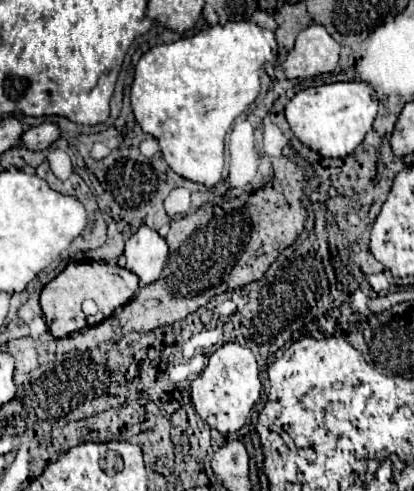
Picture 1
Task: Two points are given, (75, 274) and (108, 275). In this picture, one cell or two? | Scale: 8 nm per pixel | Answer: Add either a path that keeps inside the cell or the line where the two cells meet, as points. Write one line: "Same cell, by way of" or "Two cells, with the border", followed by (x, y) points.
Same cell, by way of (92, 281)

